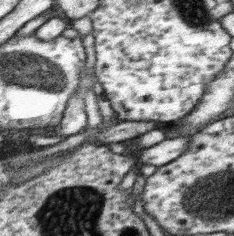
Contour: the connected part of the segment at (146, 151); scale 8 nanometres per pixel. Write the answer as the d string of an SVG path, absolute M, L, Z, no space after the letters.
M190 136L165 138L165 140L138 151L137 158L145 165L155 165L160 168L181 157L187 151Z

